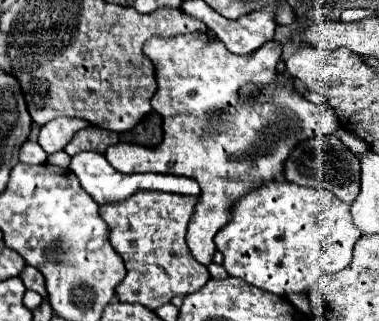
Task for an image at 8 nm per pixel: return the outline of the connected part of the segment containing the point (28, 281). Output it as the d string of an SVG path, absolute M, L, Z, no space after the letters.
M25 266L25 270L19 274L23 284L27 286L27 290L35 290L39 292L43 298L47 298L47 288L45 288L45 278L41 276L41 272L33 266Z

